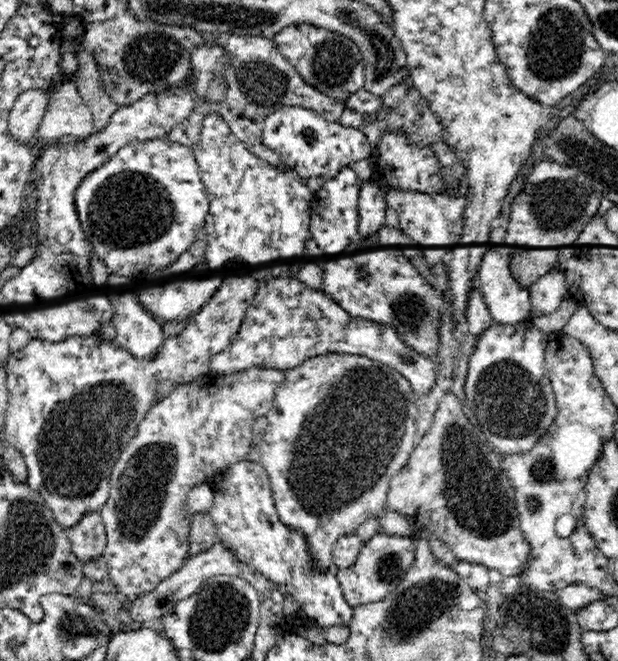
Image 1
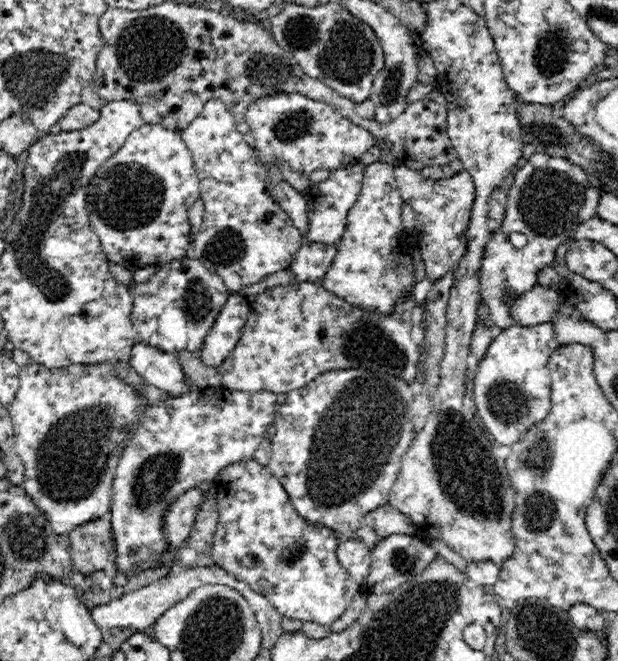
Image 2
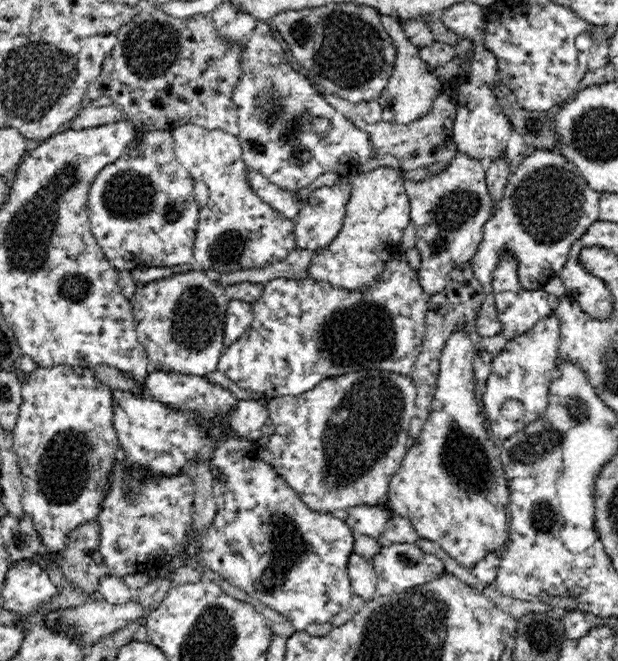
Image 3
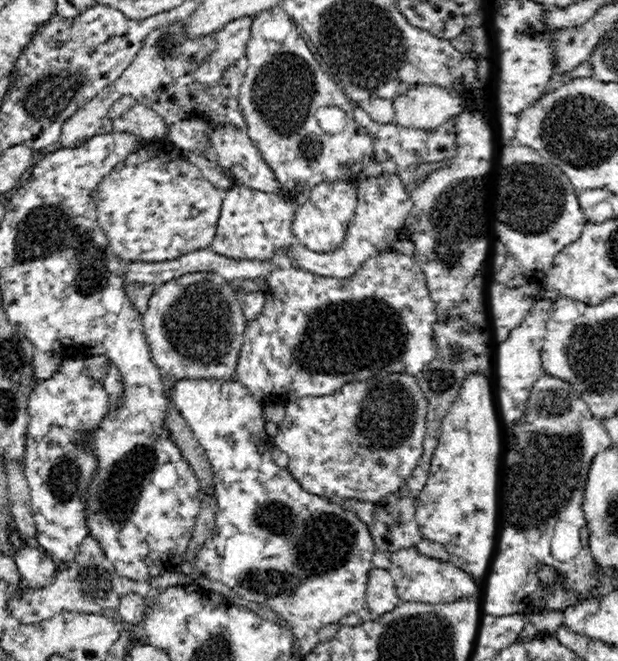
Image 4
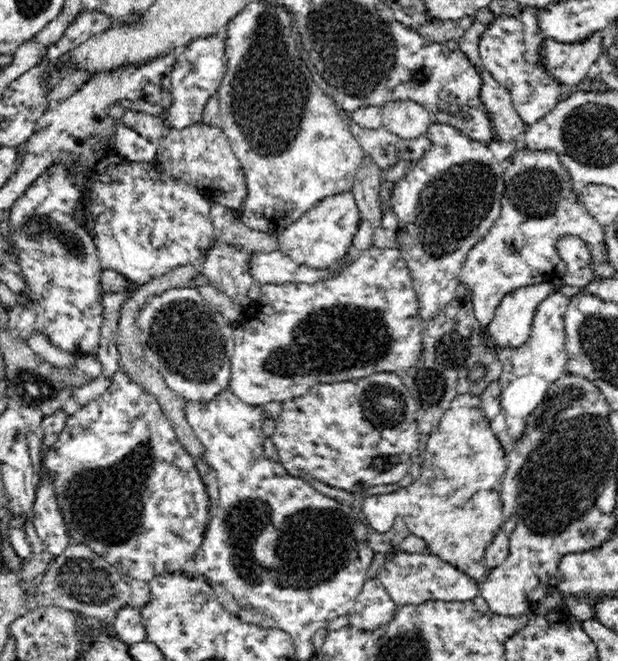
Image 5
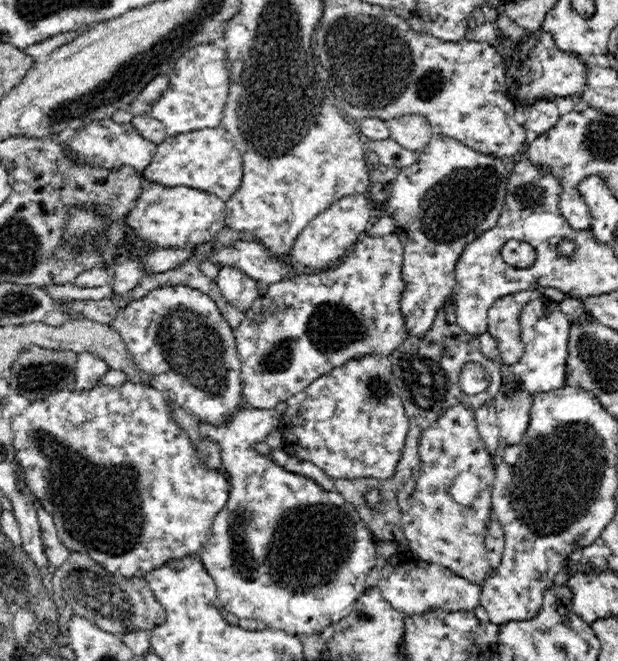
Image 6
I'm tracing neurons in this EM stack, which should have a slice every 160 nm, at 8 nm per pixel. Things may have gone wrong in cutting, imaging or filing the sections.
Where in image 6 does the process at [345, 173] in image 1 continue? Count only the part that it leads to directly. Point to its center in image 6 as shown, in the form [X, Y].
[329, 235]

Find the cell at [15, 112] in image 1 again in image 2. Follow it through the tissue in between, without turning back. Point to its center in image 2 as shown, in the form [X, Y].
[15, 135]

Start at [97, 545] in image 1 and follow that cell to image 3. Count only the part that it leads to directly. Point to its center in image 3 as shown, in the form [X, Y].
[83, 563]

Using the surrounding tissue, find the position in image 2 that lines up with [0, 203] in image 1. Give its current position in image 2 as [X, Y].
[1, 194]

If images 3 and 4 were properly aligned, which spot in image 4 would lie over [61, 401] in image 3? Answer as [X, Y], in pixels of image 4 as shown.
[64, 399]

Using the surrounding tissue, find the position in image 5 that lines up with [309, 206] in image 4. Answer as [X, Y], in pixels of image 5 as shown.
[299, 219]

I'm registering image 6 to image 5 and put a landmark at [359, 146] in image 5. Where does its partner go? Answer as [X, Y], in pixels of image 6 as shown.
[364, 148]

